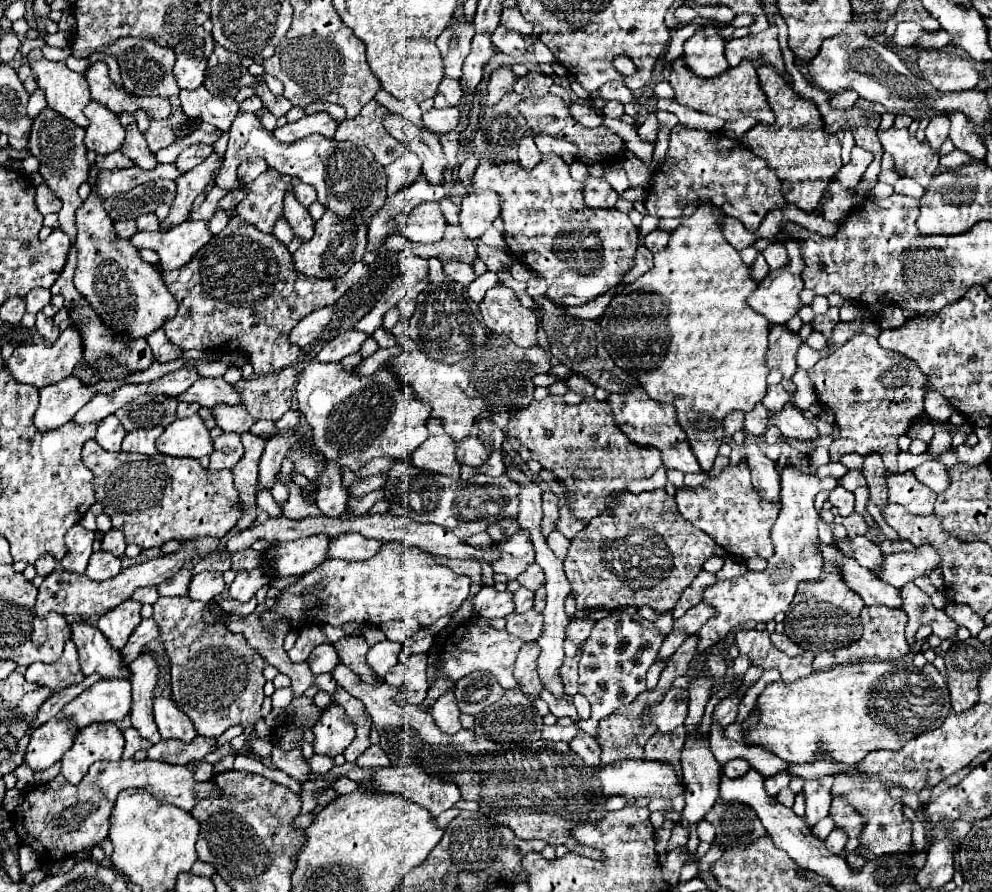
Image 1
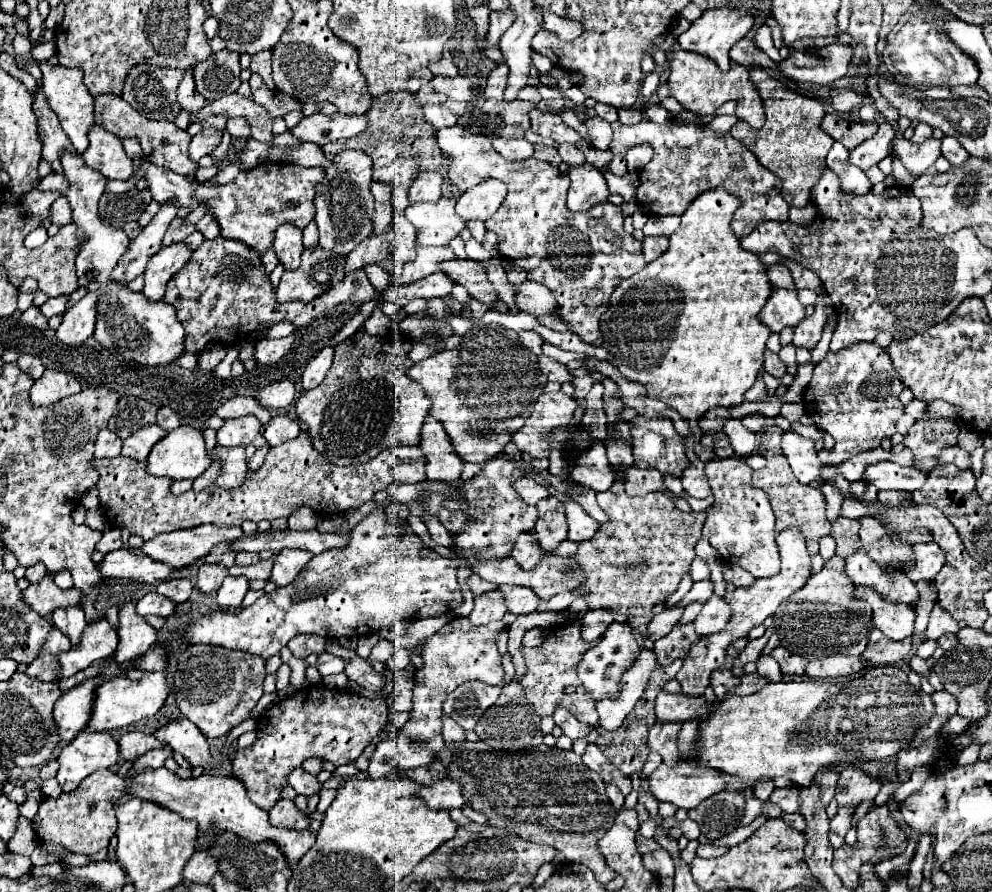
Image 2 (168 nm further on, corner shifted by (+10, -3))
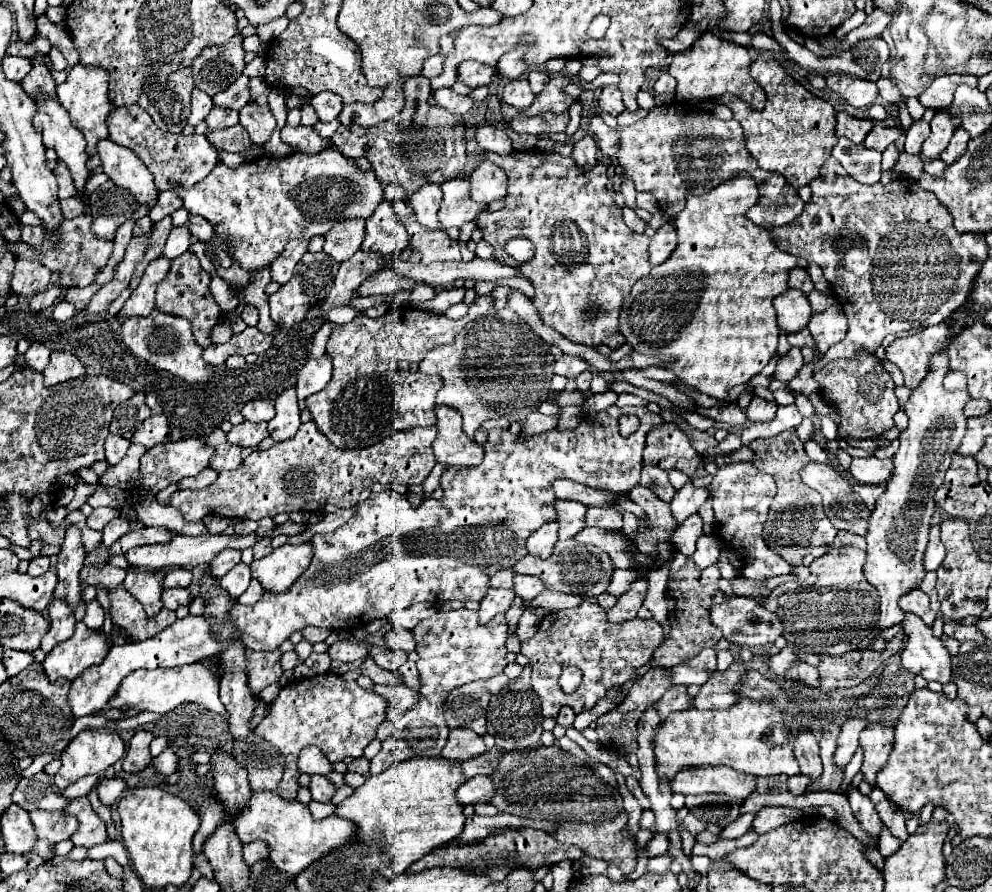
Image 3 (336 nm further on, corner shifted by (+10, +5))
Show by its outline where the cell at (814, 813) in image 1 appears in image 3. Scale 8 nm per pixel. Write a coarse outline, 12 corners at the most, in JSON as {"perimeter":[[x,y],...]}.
{"perimeter":[[848,719],[838,735],[832,763],[844,769],[858,749],[864,719]]}

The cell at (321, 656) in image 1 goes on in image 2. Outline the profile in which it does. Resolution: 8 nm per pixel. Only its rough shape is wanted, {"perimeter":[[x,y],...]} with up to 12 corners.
{"perimeter":[[322,653],[318,671],[322,677],[342,673],[344,661],[336,655]]}

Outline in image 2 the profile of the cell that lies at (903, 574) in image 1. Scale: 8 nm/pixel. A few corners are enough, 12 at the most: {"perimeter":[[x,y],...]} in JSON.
{"perimeter":[[936,543],[916,545],[910,581],[932,581],[944,565]]}

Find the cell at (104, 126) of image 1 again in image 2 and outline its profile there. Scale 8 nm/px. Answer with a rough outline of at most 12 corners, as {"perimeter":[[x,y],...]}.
{"perimeter":[[98,125],[82,157],[106,179],[134,177],[122,141]]}

